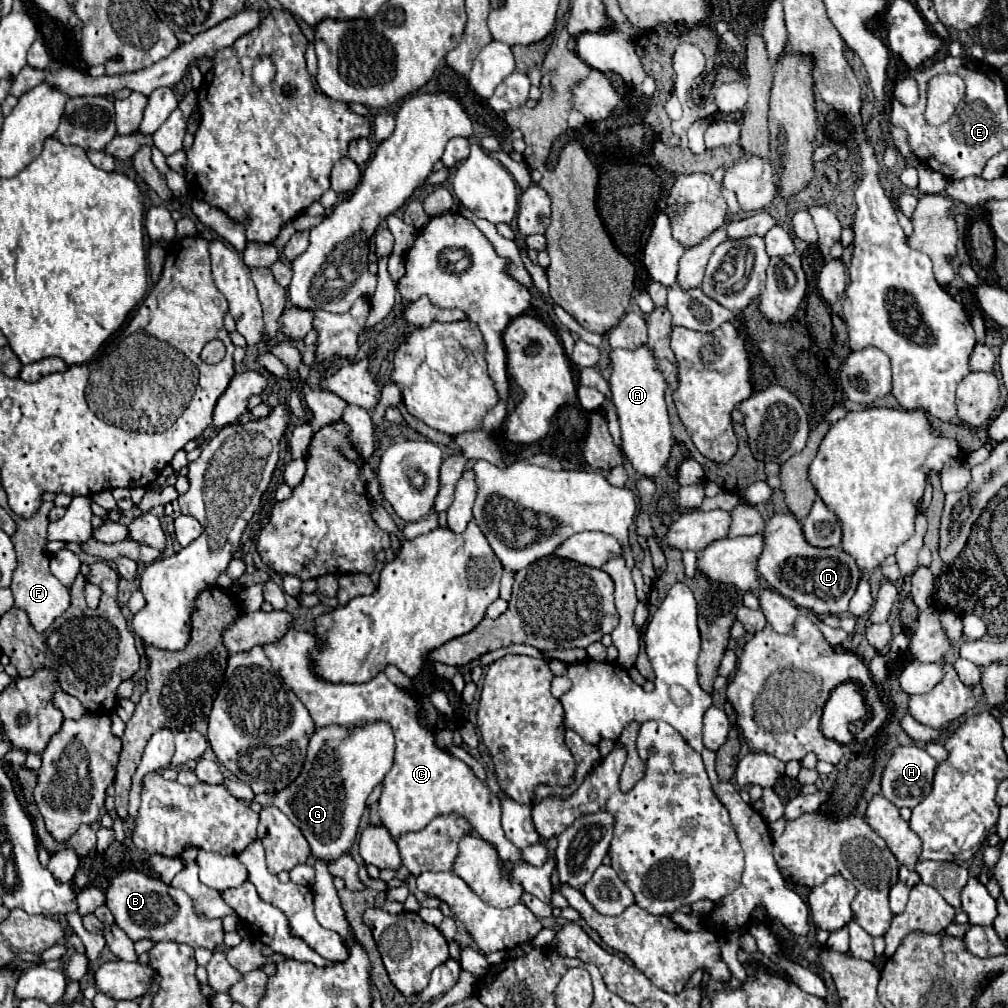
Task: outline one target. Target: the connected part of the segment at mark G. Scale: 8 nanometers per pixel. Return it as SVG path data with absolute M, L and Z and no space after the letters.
M372 721L360 727L318 727L308 743L306 761L296 781L292 781L284 791L256 795L254 801L260 805L274 805L284 811L310 843L312 855L330 861L350 851L366 799L390 771L392 757L394 735L386 721Z

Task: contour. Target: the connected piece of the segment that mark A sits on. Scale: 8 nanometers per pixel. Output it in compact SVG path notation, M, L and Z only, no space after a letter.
M646 343L638 345L636 349L612 349L610 365L612 375L608 383L612 389L612 401L620 417L624 455L640 475L656 477L668 461L672 447L672 431L664 401L664 391L668 387L664 373L660 371L654 351Z

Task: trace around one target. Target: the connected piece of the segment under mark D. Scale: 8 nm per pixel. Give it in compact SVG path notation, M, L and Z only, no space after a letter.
M774 515L764 527L764 551L758 559L758 573L780 595L792 599L798 607L810 609L816 615L842 615L860 583L860 569L852 555L840 547L812 547L804 539L802 527L792 515Z

